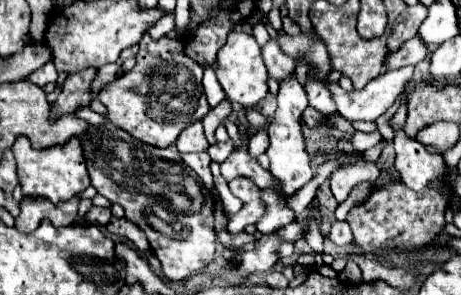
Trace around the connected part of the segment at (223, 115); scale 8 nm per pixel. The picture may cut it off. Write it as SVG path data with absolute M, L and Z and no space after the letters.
M224 98L216 108L212 108L212 110L208 112L206 118L202 120L206 138L208 138L210 144L216 144L216 140L214 140L214 130L216 130L216 128L230 116L230 112L232 112L232 106L230 106L230 102Z

